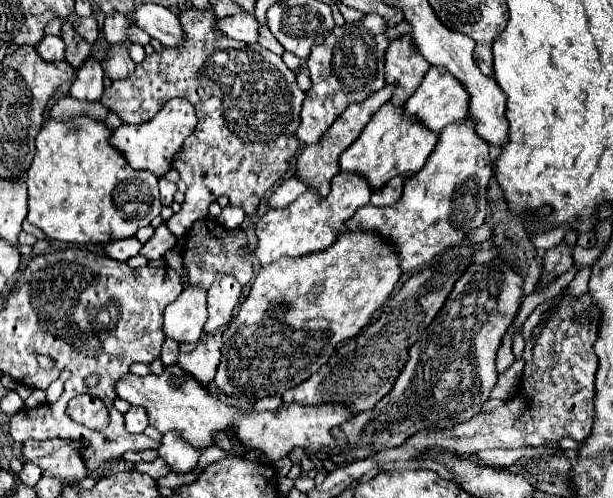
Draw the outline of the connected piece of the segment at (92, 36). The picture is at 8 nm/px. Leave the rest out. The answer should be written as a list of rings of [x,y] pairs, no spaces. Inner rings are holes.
[[[78,17],[74,21],[74,31],[88,43],[94,43],[98,37],[98,23],[94,17]]]

